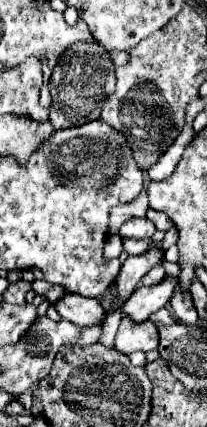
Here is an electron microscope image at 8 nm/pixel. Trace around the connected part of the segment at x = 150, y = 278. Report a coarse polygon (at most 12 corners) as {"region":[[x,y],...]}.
{"region":[[156,265],[144,275],[144,285],[164,281],[166,273],[162,265]]}

